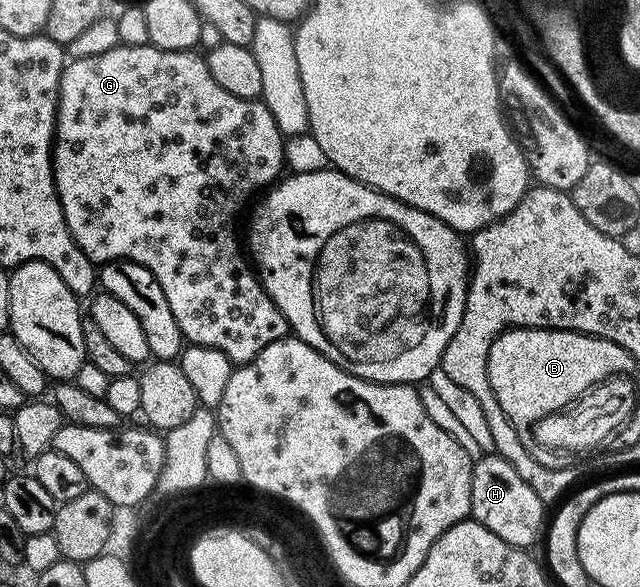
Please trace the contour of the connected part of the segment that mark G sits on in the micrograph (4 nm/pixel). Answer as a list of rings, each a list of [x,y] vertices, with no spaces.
[[[119,43],[112,50],[104,50],[104,54],[94,54],[92,58],[79,60],[71,59],[62,69],[58,117],[54,123],[54,181],[60,206],[64,210],[64,222],[76,246],[84,250],[84,254],[95,266],[104,265],[109,260],[131,260],[152,270],[156,282],[160,282],[160,287],[168,297],[172,314],[176,314],[176,322],[180,322],[183,341],[220,350],[220,354],[224,354],[235,366],[252,362],[252,358],[256,358],[256,354],[260,354],[264,346],[283,340],[290,332],[289,322],[266,293],[266,287],[259,280],[257,271],[248,263],[243,241],[241,244],[234,233],[234,227],[238,224],[234,215],[246,203],[251,203],[250,195],[269,189],[283,172],[284,137],[276,126],[276,118],[272,118],[261,99],[245,100],[236,98],[236,94],[228,94],[228,90],[224,90],[224,86],[220,86],[220,82],[212,78],[205,59],[197,51],[164,50],[151,43],[140,46]]]

